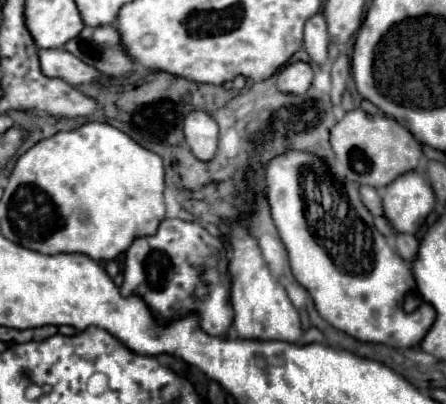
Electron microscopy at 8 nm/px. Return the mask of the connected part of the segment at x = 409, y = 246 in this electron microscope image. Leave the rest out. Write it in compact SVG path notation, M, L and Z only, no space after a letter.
M397 234L395 236L395 248L399 252L399 256L407 262L413 262L417 258L417 250L419 250L419 242L415 236L411 234Z

